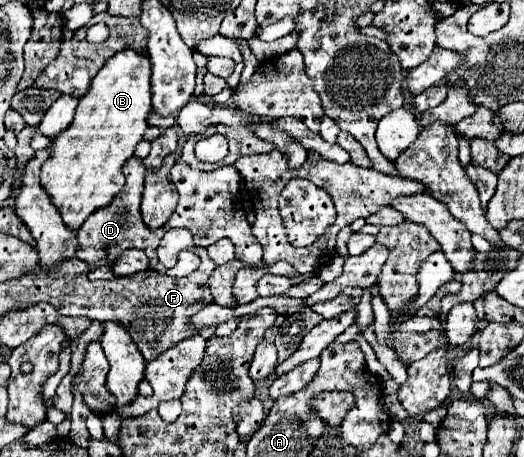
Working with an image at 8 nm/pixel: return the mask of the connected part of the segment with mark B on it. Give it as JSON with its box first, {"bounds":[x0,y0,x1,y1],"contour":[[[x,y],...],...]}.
{"bounds":[41,47,151,229],"contour":[[[125,47],[95,75],[87,95],[79,99],[73,123],[55,137],[51,157],[41,167],[41,185],[69,227],[79,229],[95,209],[109,205],[121,191],[123,165],[143,139],[151,113],[151,59],[145,51]]]}

